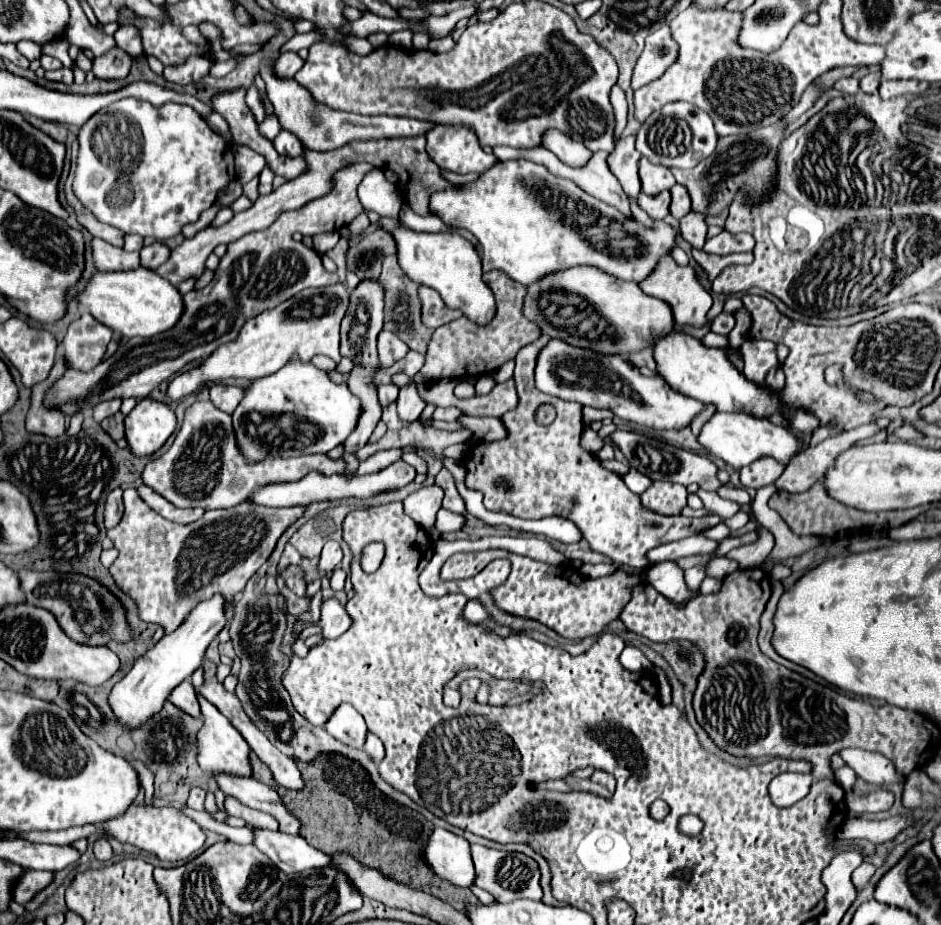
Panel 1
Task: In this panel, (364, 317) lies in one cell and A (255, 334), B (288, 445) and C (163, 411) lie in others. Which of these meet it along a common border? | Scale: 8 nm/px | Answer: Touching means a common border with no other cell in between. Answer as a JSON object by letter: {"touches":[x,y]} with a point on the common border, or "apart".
{"A":{"touches":[340,326]},"B":{"touches":[359,411]},"C":"apart"}

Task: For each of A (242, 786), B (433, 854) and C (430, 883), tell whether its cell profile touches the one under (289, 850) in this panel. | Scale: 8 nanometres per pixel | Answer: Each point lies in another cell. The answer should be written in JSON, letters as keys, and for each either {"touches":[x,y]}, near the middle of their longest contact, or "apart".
{"A":{"touches":[288,832]},"B":"apart","C":{"touches":[313,845]}}

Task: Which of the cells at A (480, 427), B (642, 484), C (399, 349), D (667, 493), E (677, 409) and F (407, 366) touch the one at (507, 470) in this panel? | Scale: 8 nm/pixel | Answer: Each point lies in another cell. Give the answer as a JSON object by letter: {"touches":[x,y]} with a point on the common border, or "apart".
{"A":{"touches":[501,437]},"B":{"touches":[628,488]},"C":"apart","D":{"touches":[655,512]},"E":{"touches":[544,392]},"F":"apart"}

